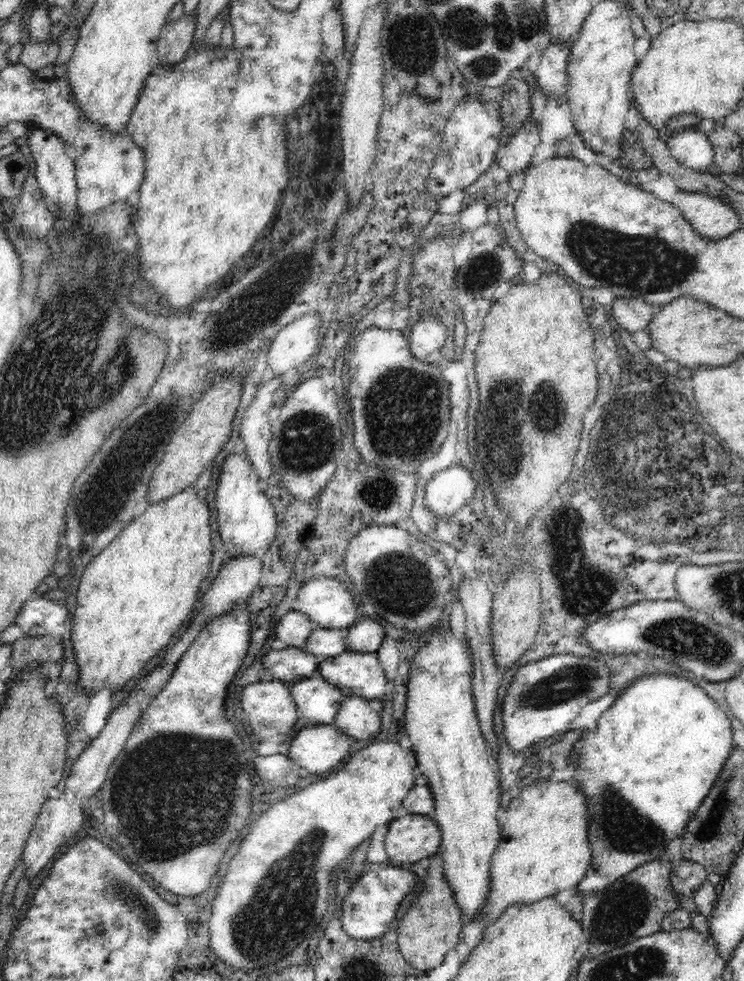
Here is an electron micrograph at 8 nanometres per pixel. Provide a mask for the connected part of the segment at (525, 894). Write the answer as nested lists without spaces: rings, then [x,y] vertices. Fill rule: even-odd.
[[[550,778],[539,779],[525,786],[509,803],[500,837],[491,856],[491,889],[487,901],[475,919],[464,921],[455,946],[462,962],[482,940],[487,925],[500,918],[508,906],[518,902],[538,902],[574,888],[584,878],[592,860],[586,798],[570,780],[553,782]]]

